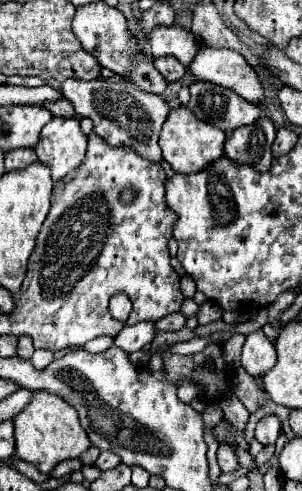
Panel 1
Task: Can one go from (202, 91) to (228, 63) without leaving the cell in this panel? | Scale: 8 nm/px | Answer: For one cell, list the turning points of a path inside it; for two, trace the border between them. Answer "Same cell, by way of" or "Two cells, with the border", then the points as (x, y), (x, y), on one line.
Two cells, with the border (198, 81), (205, 80), (206, 82), (229, 88), (236, 92), (238, 96), (241, 96), (245, 103), (255, 104), (262, 108)

